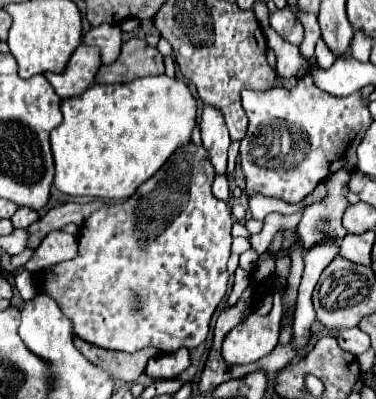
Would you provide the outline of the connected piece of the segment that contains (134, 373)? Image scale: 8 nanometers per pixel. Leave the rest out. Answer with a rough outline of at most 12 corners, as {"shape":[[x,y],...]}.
{"shape":[[75,338],[89,362],[113,378],[135,382],[149,358],[159,354],[145,348],[135,354],[101,350]]}

